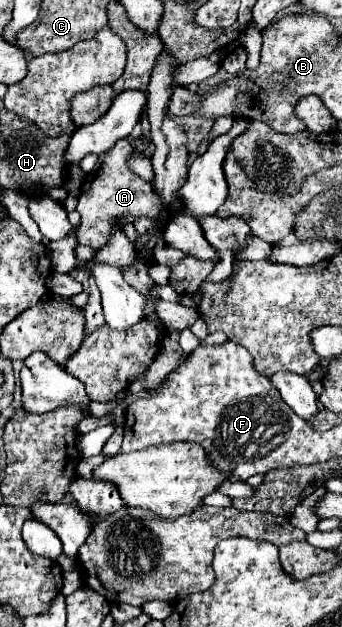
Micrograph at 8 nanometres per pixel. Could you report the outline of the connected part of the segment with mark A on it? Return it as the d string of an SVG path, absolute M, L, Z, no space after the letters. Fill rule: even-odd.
M129 137L117 141L111 151L99 155L97 167L85 179L85 189L81 189L79 203L77 203L77 211L81 215L81 225L77 229L77 241L81 245L89 245L91 249L99 249L109 237L113 221L119 221L123 225L125 233L129 235L129 239L135 241L133 221L137 217L141 217L141 215L149 215L149 217L163 215L161 199L153 193L151 183L143 181L139 175L135 175L133 171L127 169L125 161L133 149L145 151L147 143L143 143L141 139L129 139Z

